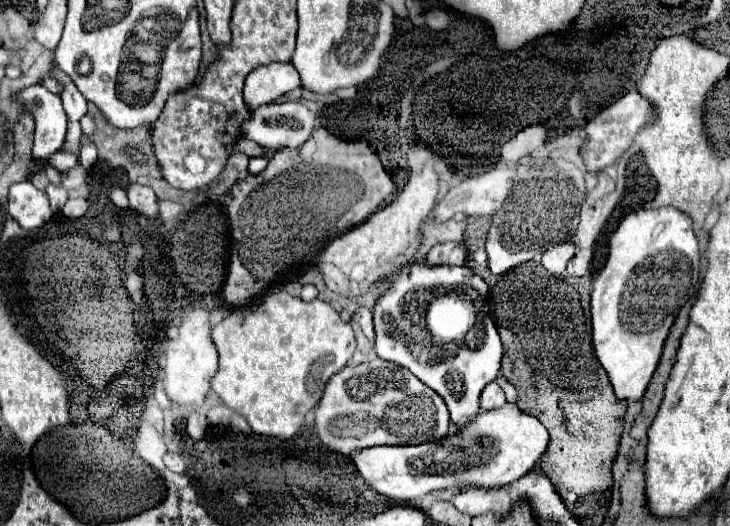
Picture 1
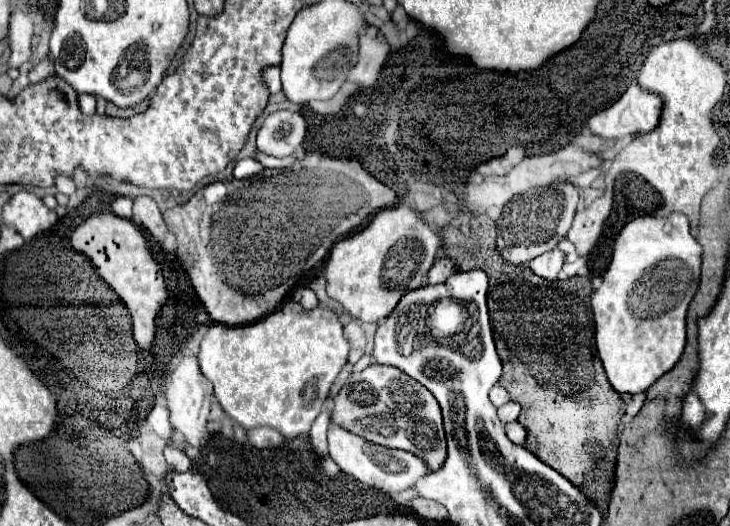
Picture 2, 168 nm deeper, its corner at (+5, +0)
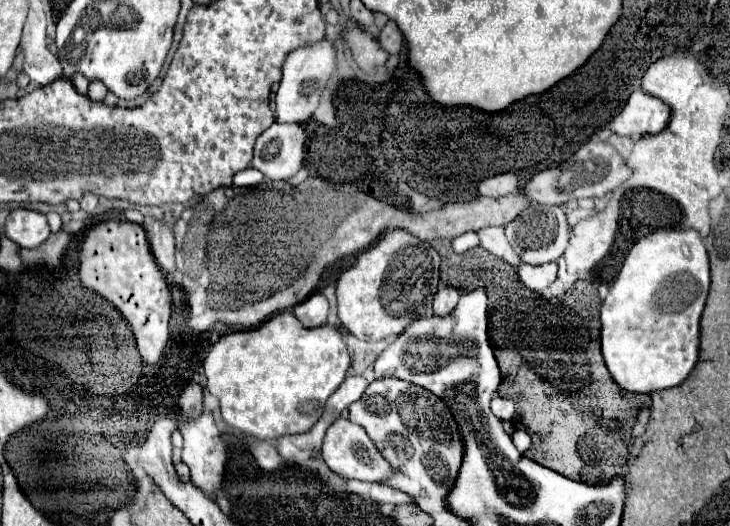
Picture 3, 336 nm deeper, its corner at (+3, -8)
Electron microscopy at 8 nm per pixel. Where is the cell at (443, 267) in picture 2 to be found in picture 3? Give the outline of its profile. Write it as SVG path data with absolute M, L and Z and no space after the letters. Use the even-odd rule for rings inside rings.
M452 285L448 287L440 287L436 291L436 297L434 297L434 313L436 315L448 315L454 311L456 303L458 303L458 297L460 297L460 291Z

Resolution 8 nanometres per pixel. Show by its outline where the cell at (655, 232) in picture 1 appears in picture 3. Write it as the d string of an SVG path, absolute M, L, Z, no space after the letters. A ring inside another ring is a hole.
M658 229L634 243L600 305L602 355L620 389L654 393L688 377L698 361L698 323L708 287L708 253L698 231Z

